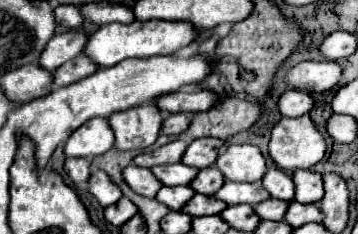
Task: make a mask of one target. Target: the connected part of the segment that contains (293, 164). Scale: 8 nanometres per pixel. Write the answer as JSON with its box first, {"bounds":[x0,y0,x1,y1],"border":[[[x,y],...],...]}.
{"bounds":[269,115,327,171],"border":[[[309,115],[283,117],[271,131],[269,155],[283,171],[311,169],[325,157],[327,141]]]}

